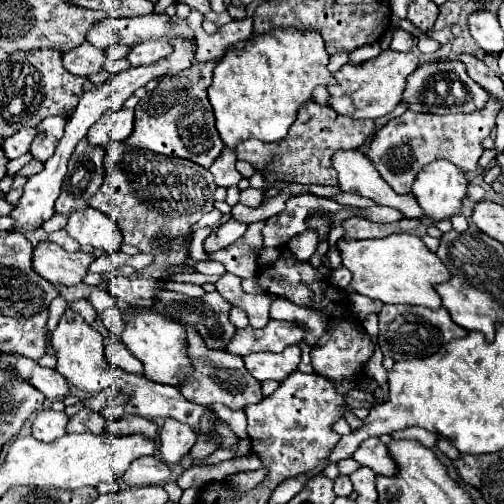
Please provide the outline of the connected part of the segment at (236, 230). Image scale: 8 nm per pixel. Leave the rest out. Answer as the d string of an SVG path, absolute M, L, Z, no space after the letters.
M230 218L226 224L222 224L218 230L212 230L212 234L204 240L204 250L206 252L216 252L220 248L230 246L232 242L236 242L238 238L244 236L248 224L238 222L234 218Z

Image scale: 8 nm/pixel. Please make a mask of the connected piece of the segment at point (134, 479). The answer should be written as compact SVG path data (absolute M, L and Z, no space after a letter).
M142 456L130 464L122 480L128 486L148 486L148 484L160 484L168 480L170 466L160 460L158 456Z

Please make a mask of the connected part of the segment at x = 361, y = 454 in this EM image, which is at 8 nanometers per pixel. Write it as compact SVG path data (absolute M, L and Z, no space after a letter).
M376 436L364 440L360 444L360 448L356 448L352 458L360 466L372 468L372 472L376 476L396 476L398 474L398 466L394 462L394 458L390 458L388 448Z

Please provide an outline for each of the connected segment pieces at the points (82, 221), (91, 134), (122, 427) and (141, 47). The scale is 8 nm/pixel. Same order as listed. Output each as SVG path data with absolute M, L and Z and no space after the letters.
M78 210L68 218L66 232L82 246L92 246L104 252L118 252L122 246L122 234L116 224L100 210Z
M120 108L120 110L108 110L100 122L96 122L88 130L88 142L92 146L108 146L108 142L114 140L126 140L132 134L134 126L134 110L132 108Z
M126 414L118 420L112 420L108 424L108 432L110 434L118 434L118 436L128 436L128 434L144 434L148 438L156 436L156 422L152 422L150 418L140 418L140 416L132 416Z
M148 40L148 42L142 42L142 44L136 44L130 52L128 52L128 62L132 66L148 66L148 64L154 64L158 62L160 58L168 56L172 52L172 46L170 42L166 40Z

